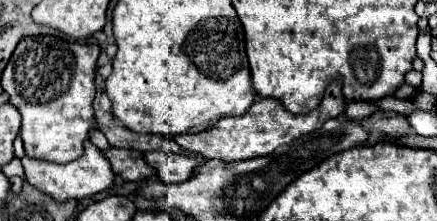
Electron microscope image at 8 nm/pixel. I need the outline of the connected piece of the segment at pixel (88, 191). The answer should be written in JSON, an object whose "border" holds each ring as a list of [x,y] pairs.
{"border":[[[89,140],[85,142],[85,152],[81,158],[65,164],[65,166],[59,166],[59,164],[49,164],[45,160],[35,160],[35,158],[21,158],[23,162],[23,168],[25,168],[25,180],[39,188],[41,192],[49,194],[53,200],[57,202],[67,202],[69,198],[75,198],[75,200],[81,200],[81,198],[91,198],[107,188],[111,188],[115,184],[115,172],[111,170],[109,166],[109,160],[103,158],[103,152],[91,144]]]}

